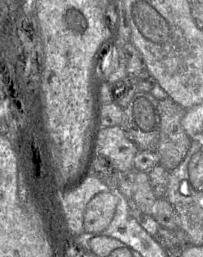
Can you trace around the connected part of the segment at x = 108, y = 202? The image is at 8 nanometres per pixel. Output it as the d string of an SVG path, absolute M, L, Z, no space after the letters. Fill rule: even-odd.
M100 192L92 197L84 211L84 231L99 234L114 218L117 197L112 192Z

